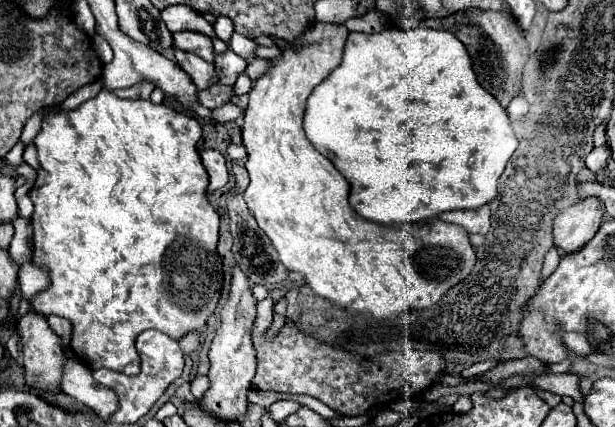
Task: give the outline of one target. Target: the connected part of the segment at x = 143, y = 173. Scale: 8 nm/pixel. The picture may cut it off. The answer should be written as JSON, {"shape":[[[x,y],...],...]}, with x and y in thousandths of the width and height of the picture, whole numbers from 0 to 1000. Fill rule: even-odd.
{"shape":[[[163,211],[156,230],[137,239],[124,258],[78,267],[68,286],[65,314],[55,323],[65,398],[62,398],[62,422],[55,440],[49,445],[49,464],[55,473],[55,501],[49,511],[52,534],[55,534],[52,614],[78,632],[81,670],[52,698],[52,721],[68,735],[91,735],[91,740],[114,749],[117,759],[114,815],[124,829],[124,838],[130,838],[146,867],[182,862],[189,871],[218,881],[228,871],[228,838],[218,810],[221,787],[228,778],[234,778],[237,768],[254,768],[273,782],[276,792],[293,796],[299,782],[332,763],[335,749],[351,726],[351,712],[358,703],[358,679],[361,679],[361,614],[351,590],[358,511],[354,511],[354,496],[341,482],[335,464],[338,407],[328,389],[322,347],[319,347],[325,319],[328,319],[328,300],[322,281],[312,272],[286,262],[267,244],[250,244],[244,234],[231,234],[231,230],[198,234],[179,211]]]}

